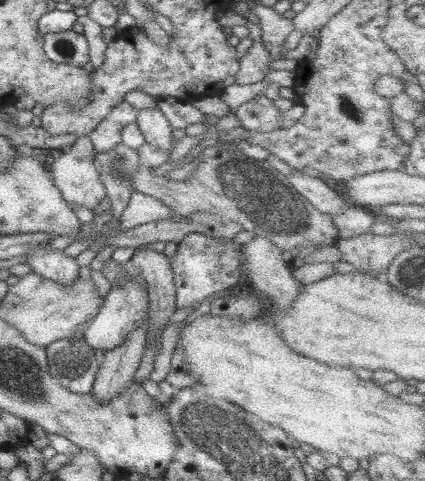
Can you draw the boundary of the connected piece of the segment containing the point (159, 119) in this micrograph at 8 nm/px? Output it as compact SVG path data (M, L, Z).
M157 107L142 108L137 114L135 123L139 126L148 144L169 152L174 148L173 128L164 113Z

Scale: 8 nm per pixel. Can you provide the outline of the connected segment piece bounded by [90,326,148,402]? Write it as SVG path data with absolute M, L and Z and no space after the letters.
M139 326L121 345L107 352L106 362L102 362L96 371L90 392L95 400L107 402L133 383L134 373L145 351L147 329L146 326Z

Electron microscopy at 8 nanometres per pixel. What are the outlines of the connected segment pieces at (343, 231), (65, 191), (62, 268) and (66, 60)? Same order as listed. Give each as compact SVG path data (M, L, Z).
M352 206L342 214L334 215L333 223L339 230L339 239L353 238L370 232L376 215L368 208Z
M88 135L77 137L77 141L65 149L63 153L54 159L51 164L52 174L54 174L54 184L60 190L64 200L72 209L74 207L86 207L94 209L101 200L107 196L105 186L99 177L99 172L92 158L94 158L96 150Z
M51 242L42 243L27 254L31 270L42 278L55 280L60 284L72 284L77 279L79 265L74 257L66 257L63 251L51 250Z
M74 30L49 33L43 36L46 56L58 64L82 67L90 61L89 45L81 33Z

